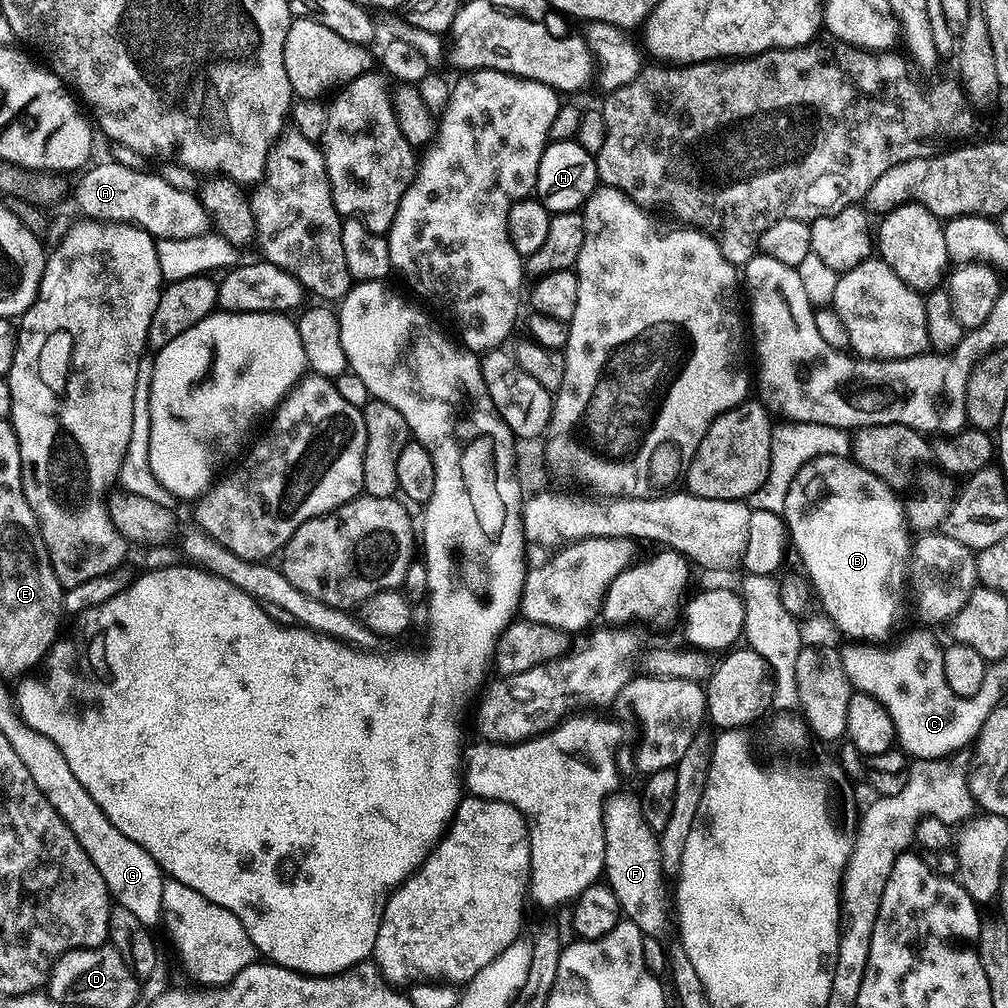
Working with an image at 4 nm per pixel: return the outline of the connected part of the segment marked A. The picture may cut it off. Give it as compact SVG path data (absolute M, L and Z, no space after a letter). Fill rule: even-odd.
M102 162L93 166L80 174L82 176L74 194L85 217L135 223L155 239L162 240L198 237L211 229L211 215L199 197L193 192L170 186L159 173L138 172L120 162Z

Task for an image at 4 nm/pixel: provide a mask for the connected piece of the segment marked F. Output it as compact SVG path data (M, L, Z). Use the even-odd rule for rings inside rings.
M615 792L606 798L603 812L605 881L618 898L623 917L634 922L641 933L665 939L670 920L672 898L666 890L666 873L661 860L659 835L642 814L641 802L635 794Z

